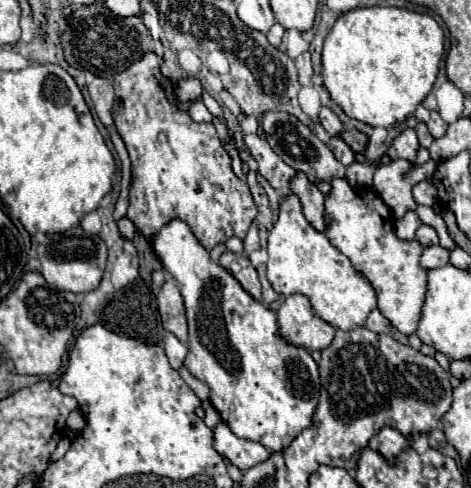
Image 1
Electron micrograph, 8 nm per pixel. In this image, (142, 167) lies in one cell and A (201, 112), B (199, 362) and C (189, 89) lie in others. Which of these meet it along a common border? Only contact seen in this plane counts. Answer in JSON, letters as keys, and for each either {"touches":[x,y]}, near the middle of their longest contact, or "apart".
{"A":{"touches":[195,121]},"B":{"touches":[190,230]},"C":{"touches":[175,92]}}

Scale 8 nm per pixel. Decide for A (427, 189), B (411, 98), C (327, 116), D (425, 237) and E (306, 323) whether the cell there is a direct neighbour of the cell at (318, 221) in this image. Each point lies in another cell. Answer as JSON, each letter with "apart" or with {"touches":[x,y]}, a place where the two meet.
{"A":"apart","B":"apart","C":"apart","D":"apart","E":"apart"}

